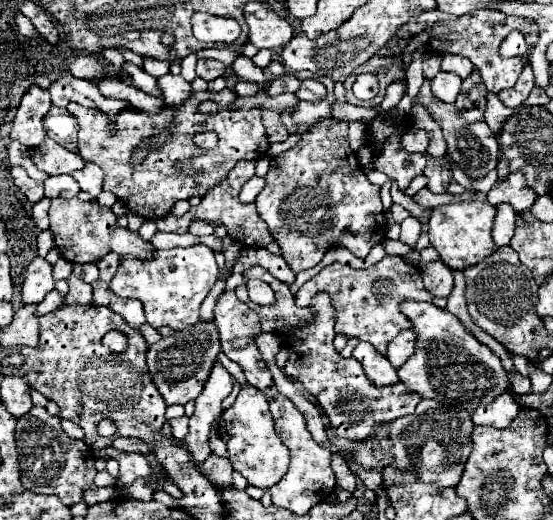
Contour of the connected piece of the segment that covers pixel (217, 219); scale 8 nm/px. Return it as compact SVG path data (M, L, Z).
M240 160L236 164L236 168L230 170L230 174L228 174L228 178L224 182L220 182L206 196L202 196L202 202L194 208L194 218L210 222L210 224L224 224L226 230L228 230L228 236L232 236L236 242L240 242L240 246L246 246L246 248L254 248L254 246L256 248L264 248L266 244L276 242L272 238L272 232L262 222L262 218L260 218L260 214L256 210L256 204L242 204L240 198L238 198L242 184L250 178L250 174L254 174L254 168L256 168L254 162Z

